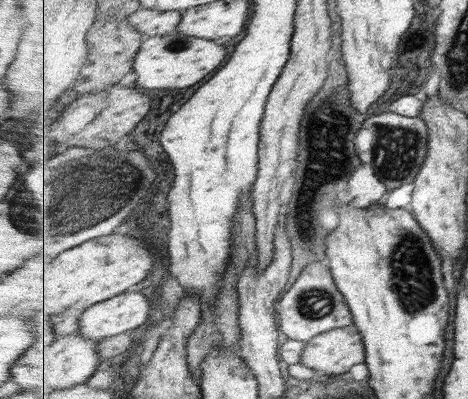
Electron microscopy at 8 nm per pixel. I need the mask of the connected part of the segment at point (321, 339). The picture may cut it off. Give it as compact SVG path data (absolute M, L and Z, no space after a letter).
M355 322L339 327L312 339L305 350L301 364L318 374L334 375L350 372L355 364L365 363L364 337Z

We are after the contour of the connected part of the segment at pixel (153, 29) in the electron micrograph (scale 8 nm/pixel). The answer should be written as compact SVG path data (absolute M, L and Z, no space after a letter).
M139 8L126 19L132 22L137 31L141 31L146 38L155 35L163 36L177 31L177 26L182 24L183 12L178 10L159 11Z

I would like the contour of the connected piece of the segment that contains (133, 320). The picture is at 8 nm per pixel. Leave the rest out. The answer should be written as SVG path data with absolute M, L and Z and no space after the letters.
M124 292L79 313L79 332L84 338L102 341L107 336L143 326L151 314L151 300L141 292Z

